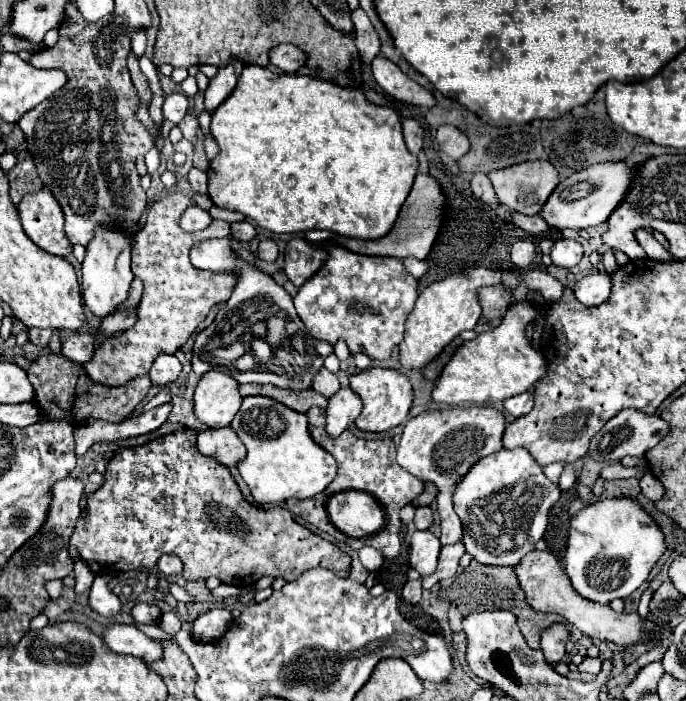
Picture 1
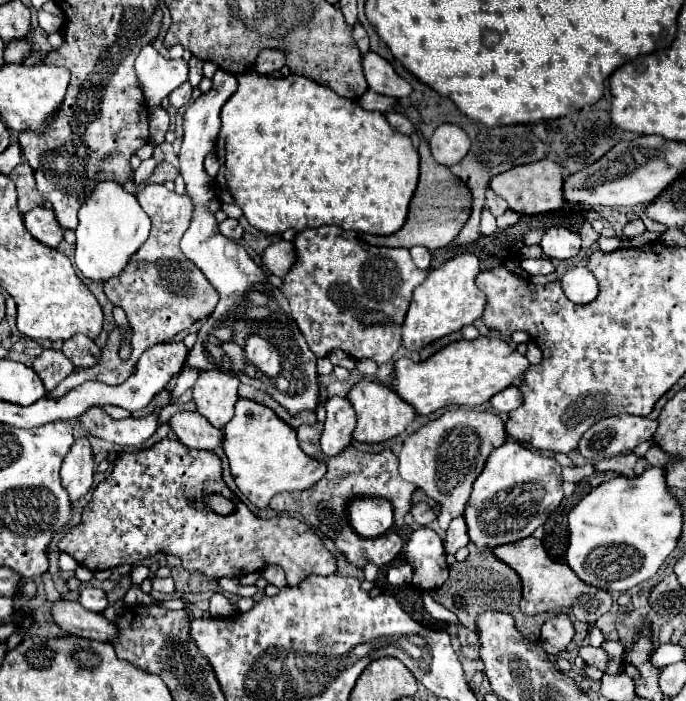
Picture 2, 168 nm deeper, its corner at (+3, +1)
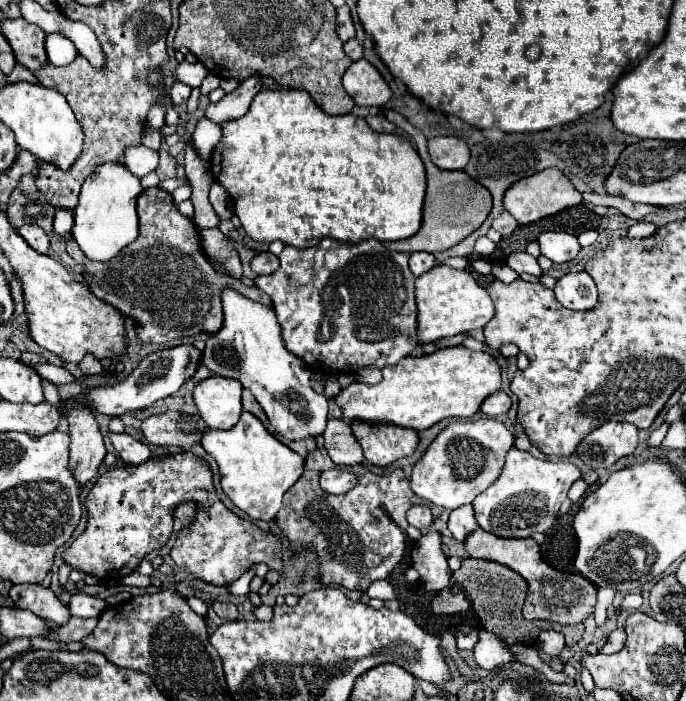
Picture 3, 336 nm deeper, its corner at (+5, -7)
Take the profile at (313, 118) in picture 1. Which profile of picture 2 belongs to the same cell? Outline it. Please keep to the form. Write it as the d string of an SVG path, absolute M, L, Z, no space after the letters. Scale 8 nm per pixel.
M249 71L249 73L239 75L237 79L239 79L239 89L229 97L229 101L221 109L223 125L221 125L215 151L223 165L223 177L229 187L231 197L235 199L235 205L243 209L243 215L255 229L265 231L265 233L283 233L285 229L305 231L305 229L315 229L321 225L337 225L341 229L349 229L349 231L353 229L359 233L391 235L403 227L407 219L407 211L409 211L409 201L419 181L419 153L411 145L411 139L407 135L399 135L399 131L395 131L381 113L365 111L357 101L339 97L335 91L327 89L325 85L309 81L301 75L289 75L283 79L275 79L275 77L261 77L261 75L255 75L255 71Z

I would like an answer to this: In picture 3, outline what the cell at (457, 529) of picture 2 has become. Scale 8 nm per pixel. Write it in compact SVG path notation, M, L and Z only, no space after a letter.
M459 507L449 515L449 531L453 533L453 539L459 543L465 543L465 539L477 529L475 517L473 517L473 507Z

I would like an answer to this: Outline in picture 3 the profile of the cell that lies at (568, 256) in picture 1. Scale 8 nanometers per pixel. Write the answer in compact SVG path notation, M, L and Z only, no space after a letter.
M547 231L539 235L541 255L551 259L553 263L565 263L577 257L581 245L575 235L569 235L565 231Z

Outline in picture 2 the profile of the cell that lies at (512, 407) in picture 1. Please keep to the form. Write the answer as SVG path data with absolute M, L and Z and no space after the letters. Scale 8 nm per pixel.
M511 385L509 389L499 391L489 403L493 405L495 411L505 411L505 413L509 413L509 411L521 407L521 403L523 403L523 395L521 395L521 391L519 391L515 385Z

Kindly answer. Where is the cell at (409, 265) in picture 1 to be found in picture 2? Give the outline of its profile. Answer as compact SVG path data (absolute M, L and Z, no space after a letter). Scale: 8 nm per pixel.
M413 247L411 249L411 257L413 257L413 263L419 269L427 269L429 263L431 263L431 251L427 247Z

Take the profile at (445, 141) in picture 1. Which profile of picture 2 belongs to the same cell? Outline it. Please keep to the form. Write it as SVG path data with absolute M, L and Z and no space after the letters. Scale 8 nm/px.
M451 123L439 125L429 139L433 159L447 167L451 167L453 163L459 163L467 155L469 145L471 141L467 133L461 127L451 125Z

